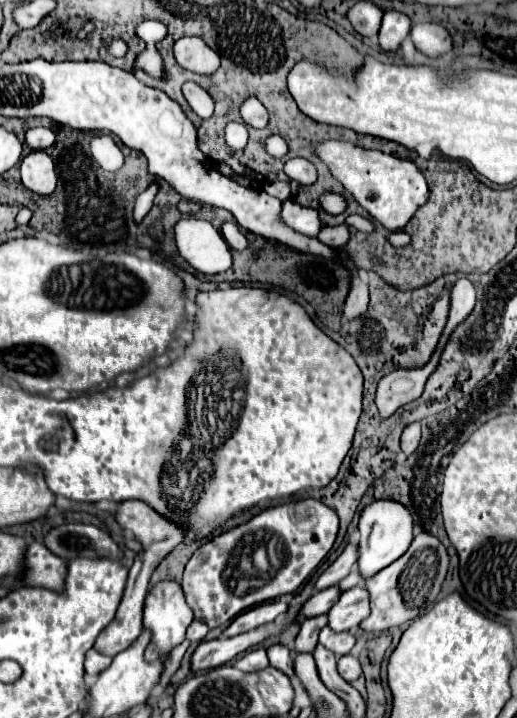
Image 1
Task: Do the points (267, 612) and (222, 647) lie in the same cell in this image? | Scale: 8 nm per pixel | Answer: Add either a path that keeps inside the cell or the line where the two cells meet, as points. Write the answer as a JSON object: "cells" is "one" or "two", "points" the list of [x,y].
{"cells":"two","points":[[221,636],[238,636],[250,632],[251,630],[256,630],[261,626],[269,625],[270,623],[279,621]]}

